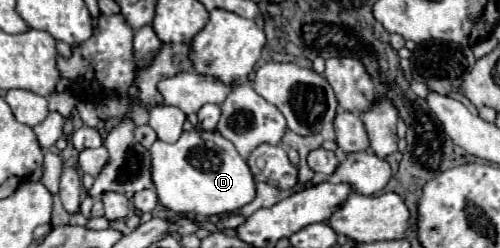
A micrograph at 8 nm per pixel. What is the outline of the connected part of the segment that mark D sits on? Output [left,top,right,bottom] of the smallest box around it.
[150,131,256,217]

